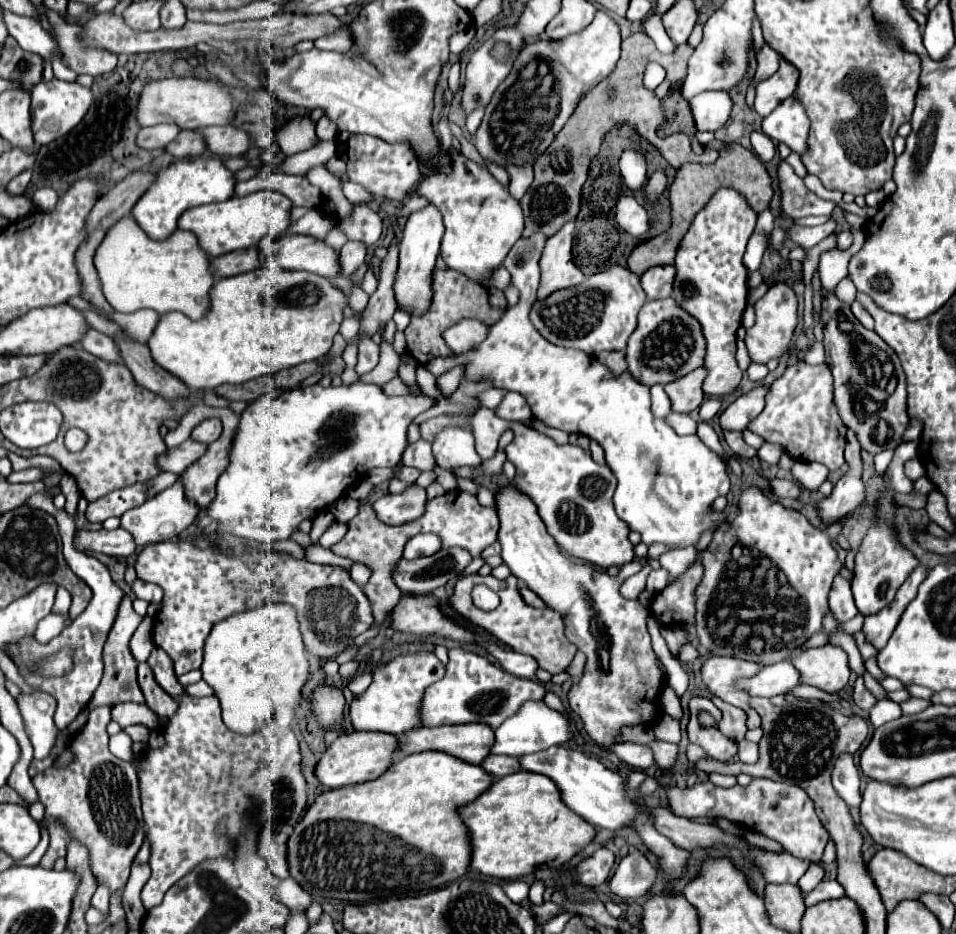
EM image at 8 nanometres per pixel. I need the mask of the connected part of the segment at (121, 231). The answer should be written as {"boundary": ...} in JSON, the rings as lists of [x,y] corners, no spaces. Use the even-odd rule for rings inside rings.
{"boundary":[[[132,216],[118,220],[102,240],[96,250],[94,264],[100,276],[100,284],[104,290],[104,298],[118,312],[136,312],[140,308],[152,308],[158,314],[166,312],[184,312],[192,320],[200,320],[210,312],[210,290],[214,286],[214,270],[210,264],[210,256],[200,248],[196,234],[186,230],[176,230],[166,242],[154,242],[146,236],[146,232],[134,222]]]}

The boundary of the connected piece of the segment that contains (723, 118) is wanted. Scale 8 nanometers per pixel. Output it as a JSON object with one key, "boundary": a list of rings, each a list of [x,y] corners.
{"boundary":[[[702,92],[690,100],[696,128],[716,132],[722,128],[732,112],[732,98],[728,92]]]}

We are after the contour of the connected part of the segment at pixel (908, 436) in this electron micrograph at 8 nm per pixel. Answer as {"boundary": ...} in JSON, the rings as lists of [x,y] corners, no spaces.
{"boundary":[[[910,418],[910,423],[904,433],[903,439],[907,441],[915,441],[920,438],[923,431],[923,425],[921,421]]]}

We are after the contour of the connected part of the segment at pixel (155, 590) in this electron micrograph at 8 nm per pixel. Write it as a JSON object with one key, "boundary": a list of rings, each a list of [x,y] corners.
{"boundary":[[[136,580],[134,586],[132,586],[134,594],[146,602],[160,602],[164,592],[160,590],[160,586],[156,584],[150,584],[150,582],[142,582],[142,580]]]}

